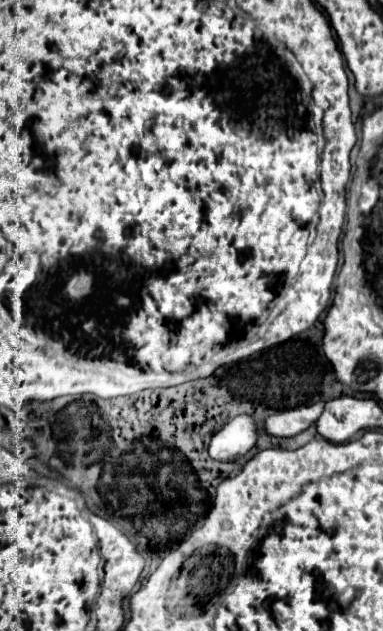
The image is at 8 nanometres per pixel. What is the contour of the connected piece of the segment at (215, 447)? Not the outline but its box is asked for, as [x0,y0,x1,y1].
[208,415,258,461]

